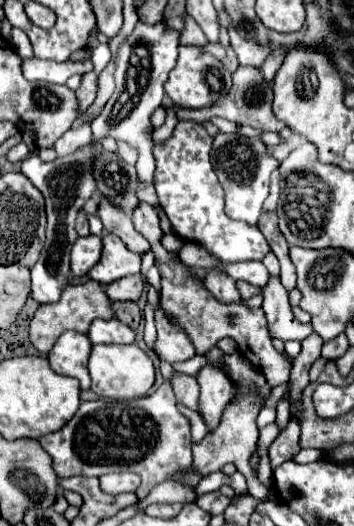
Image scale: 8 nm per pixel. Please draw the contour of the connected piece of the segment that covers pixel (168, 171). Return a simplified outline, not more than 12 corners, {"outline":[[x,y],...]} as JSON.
{"outline":[[203,125],[155,145],[155,189],[183,241],[263,259],[263,233],[223,211]]}

